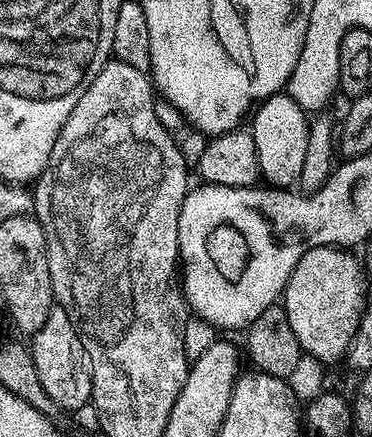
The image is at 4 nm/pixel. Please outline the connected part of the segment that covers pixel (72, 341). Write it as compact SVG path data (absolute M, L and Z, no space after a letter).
M55 307L44 322L44 327L32 335L28 348L36 375L40 375L40 387L46 392L47 402L51 406L59 405L62 409L77 411L91 404L94 395L94 384L90 374L90 360L86 358L86 348L82 336L74 329L68 311Z

